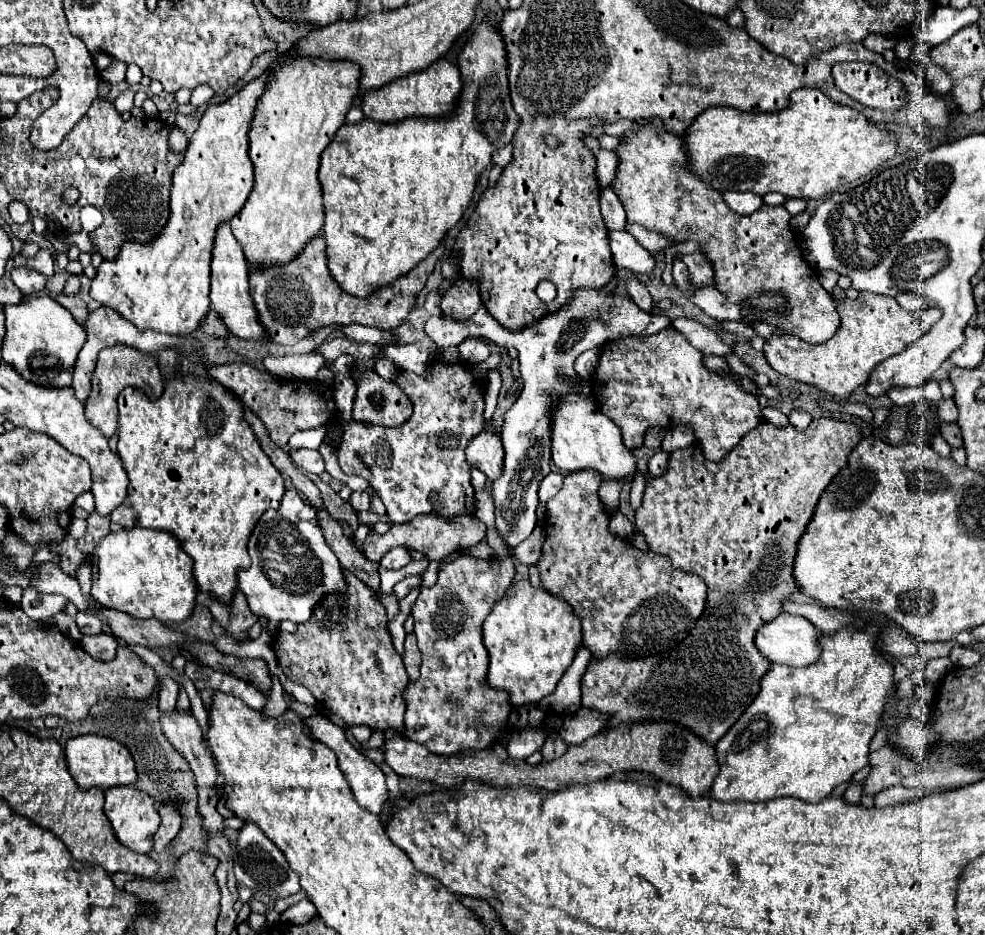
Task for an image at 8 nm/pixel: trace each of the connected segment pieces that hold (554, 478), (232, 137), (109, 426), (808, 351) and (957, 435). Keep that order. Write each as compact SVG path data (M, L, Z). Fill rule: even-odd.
M551 471L551 473L541 481L541 487L539 487L539 499L541 499L543 503L549 501L551 497L557 495L557 491L561 489L561 485L563 485L563 475Z
M273 65L263 71L259 77L249 81L241 91L237 91L231 99L219 105L211 105L205 109L197 131L193 133L189 147L185 151L183 163L173 173L171 187L171 215L165 229L159 237L147 245L125 243L119 255L113 261L103 261L97 269L97 275L91 283L91 297L99 301L103 307L117 311L123 319L131 321L139 331L159 331L171 335L191 335L199 321L209 311L209 265L211 251L215 241L215 229L221 221L229 221L233 215L241 211L241 205L247 201L247 195L253 187L253 163L249 159L249 127L253 121L253 113L257 101L261 99L269 77L273 75Z
M117 343L117 345L103 349L99 353L97 367L95 367L93 377L91 377L91 395L85 403L85 417L107 439L115 433L115 427L117 427L117 397L125 387L141 389L143 393L147 393L147 397L157 399L163 393L163 377L157 369L157 361L155 361L153 355L145 355L145 353L137 351L135 347L127 347L123 343L121 345Z
M859 293L855 301L845 299L837 303L837 311L841 315L841 327L823 345L809 345L793 335L767 339L765 357L769 365L789 379L815 385L817 389L837 397L847 397L853 389L867 383L871 371L881 361L917 343L921 335L925 335L941 317L941 311L937 307L931 307L927 311L905 311L893 297L875 293Z
M943 423L941 425L941 435L951 447L963 447L963 443L961 443L961 429L955 423Z

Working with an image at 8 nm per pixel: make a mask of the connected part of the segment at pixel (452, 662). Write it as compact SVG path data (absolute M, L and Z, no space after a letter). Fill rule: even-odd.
M467 549L459 551L455 561L447 561L437 575L437 585L431 589L421 589L417 601L411 607L411 615L415 619L415 635L419 643L419 651L423 657L421 677L415 683L409 683L403 697L407 701L405 713L405 737L427 747L435 755L455 755L463 749L481 751L491 747L497 741L501 725L507 723L509 717L509 695L505 691L497 691L487 685L487 667L489 655L481 639L481 623L485 615L489 615L493 603L505 595L505 589L511 585L515 575L515 565L511 557L481 561L467 553ZM429 719L457 719L457 723L429 723Z

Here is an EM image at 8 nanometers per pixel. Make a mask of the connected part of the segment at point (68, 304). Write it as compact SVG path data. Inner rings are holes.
M59 291L57 301L59 301L59 303L77 319L79 325L85 327L87 317L89 317L89 307L87 307L87 303L85 303L79 295L65 295L63 291Z

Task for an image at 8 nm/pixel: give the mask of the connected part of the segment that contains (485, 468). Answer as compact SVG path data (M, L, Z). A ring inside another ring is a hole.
M481 431L477 437L471 439L471 443L465 449L465 455L467 455L467 463L483 471L489 481L501 477L505 451L501 447L501 437L497 433Z

